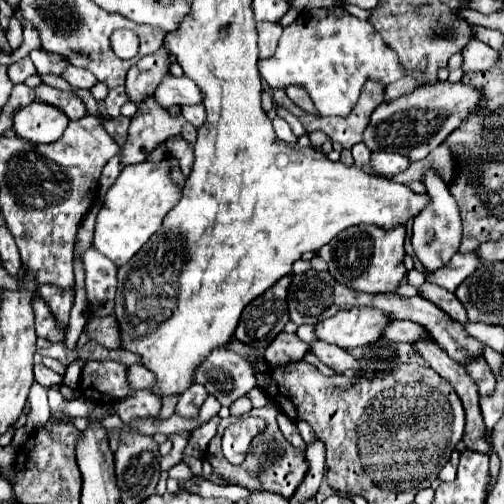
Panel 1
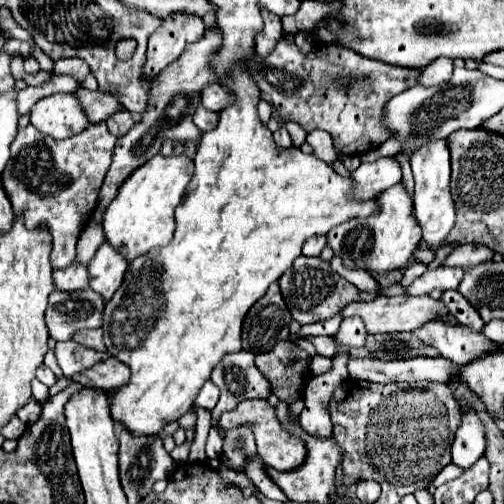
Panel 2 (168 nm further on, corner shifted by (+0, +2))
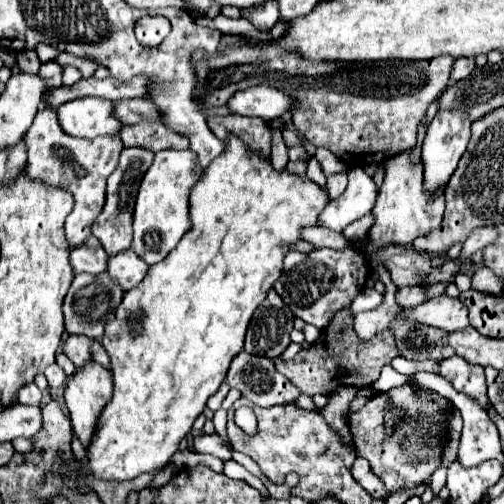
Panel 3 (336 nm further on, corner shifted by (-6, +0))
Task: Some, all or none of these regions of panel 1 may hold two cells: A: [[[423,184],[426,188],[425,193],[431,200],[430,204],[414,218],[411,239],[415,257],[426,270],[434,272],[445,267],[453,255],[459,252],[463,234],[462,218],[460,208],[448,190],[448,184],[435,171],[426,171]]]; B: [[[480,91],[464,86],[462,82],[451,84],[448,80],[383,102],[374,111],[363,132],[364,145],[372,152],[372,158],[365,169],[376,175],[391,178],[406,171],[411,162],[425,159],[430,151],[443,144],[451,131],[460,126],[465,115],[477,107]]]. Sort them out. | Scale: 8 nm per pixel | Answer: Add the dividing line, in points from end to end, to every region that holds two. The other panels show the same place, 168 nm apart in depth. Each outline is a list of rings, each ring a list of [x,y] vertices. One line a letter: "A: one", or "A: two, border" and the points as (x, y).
A: one
B: two, border (372, 153), (375, 151), (400, 152), (411, 161)

